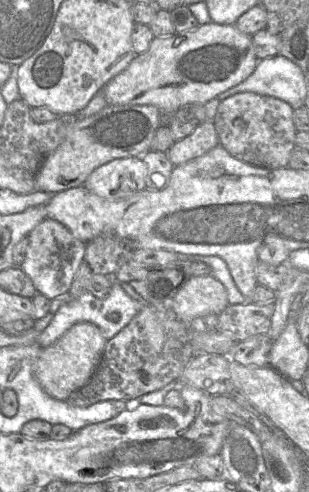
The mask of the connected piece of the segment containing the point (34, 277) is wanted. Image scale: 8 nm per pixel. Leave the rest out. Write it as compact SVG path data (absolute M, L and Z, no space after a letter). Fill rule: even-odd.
M46 217L28 235L29 246L21 269L30 277L38 293L48 299L68 297L83 260L86 243L72 235L60 222Z

